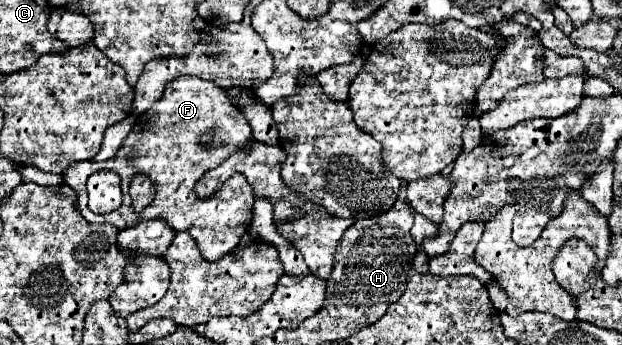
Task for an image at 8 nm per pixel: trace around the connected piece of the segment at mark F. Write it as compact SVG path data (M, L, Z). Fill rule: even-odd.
M180 76L178 80L172 80L166 86L164 96L148 112L136 118L132 132L124 140L115 158L101 162L76 162L64 174L64 182L70 184L70 188L78 194L80 214L88 222L98 222L98 224L106 222L122 230L122 228L132 228L144 220L162 218L168 222L170 228L174 228L174 232L188 232L196 240L204 260L216 262L224 254L232 252L238 246L240 236L248 230L248 224L252 220L252 204L254 204L252 186L248 184L244 174L234 174L214 198L200 200L194 192L194 184L202 174L220 166L238 148L248 148L250 144L252 144L250 126L244 120L240 108L232 106L224 90L196 76ZM208 130L214 134L214 142L210 150L198 144L198 136ZM105 169L120 176L124 202L118 210L100 216L90 212L86 204L86 180L90 178L92 172ZM137 173L150 176L152 182L156 184L156 198L142 212L134 212L128 194L130 180Z

